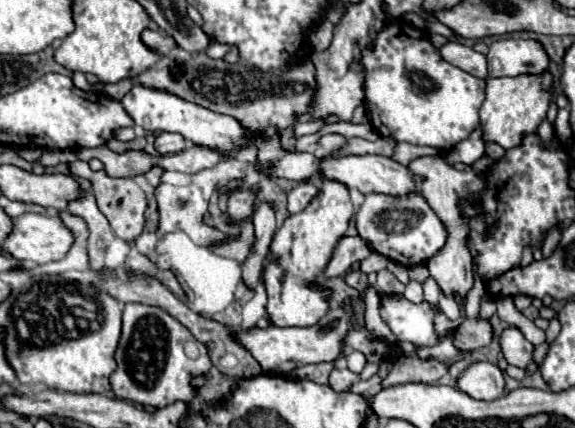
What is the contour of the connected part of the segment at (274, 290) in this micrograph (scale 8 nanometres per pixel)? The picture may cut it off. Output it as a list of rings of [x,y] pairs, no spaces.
[[[323,177],[319,181],[319,193],[311,199],[311,203],[301,213],[291,215],[275,233],[271,243],[273,261],[265,269],[265,287],[269,295],[267,311],[273,325],[311,327],[327,313],[329,291],[315,291],[309,283],[323,273],[327,261],[331,259],[333,247],[349,227],[353,211],[349,189],[339,181]]]

